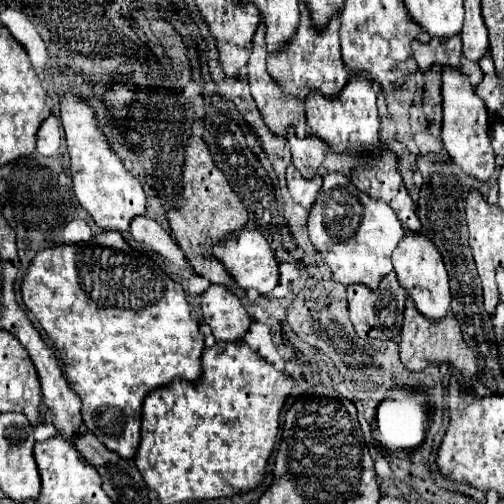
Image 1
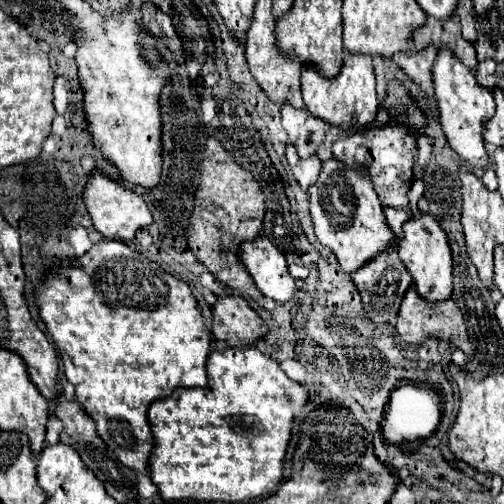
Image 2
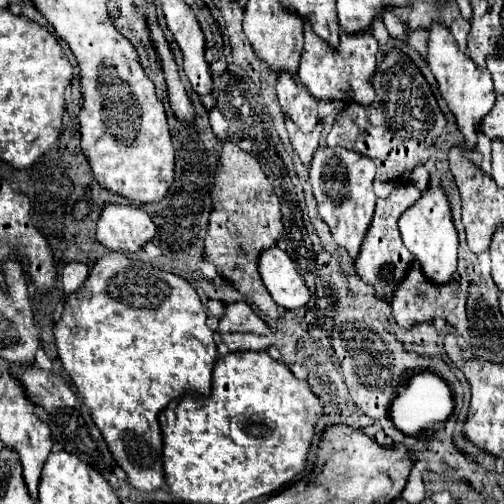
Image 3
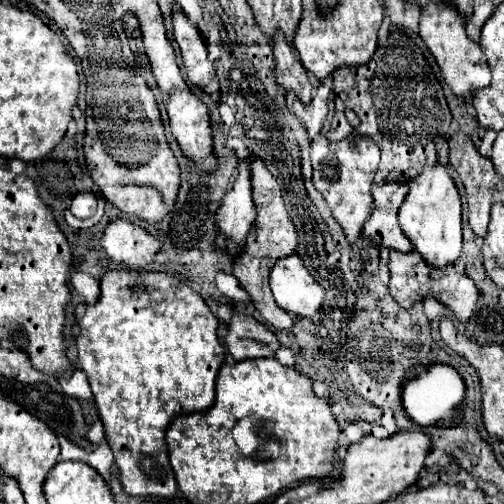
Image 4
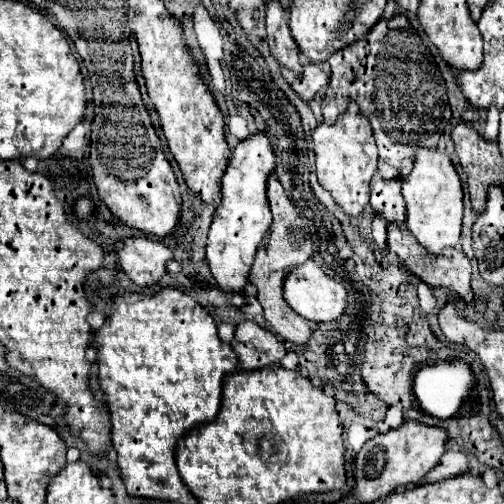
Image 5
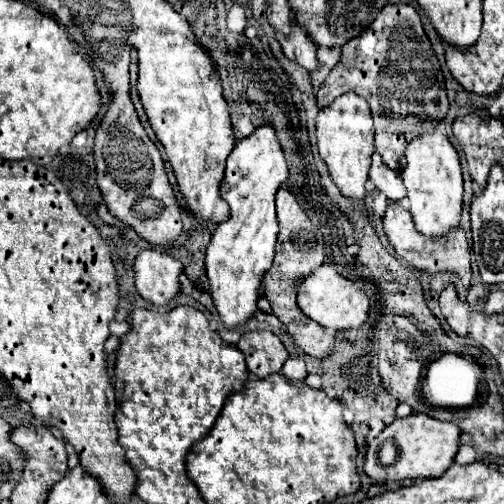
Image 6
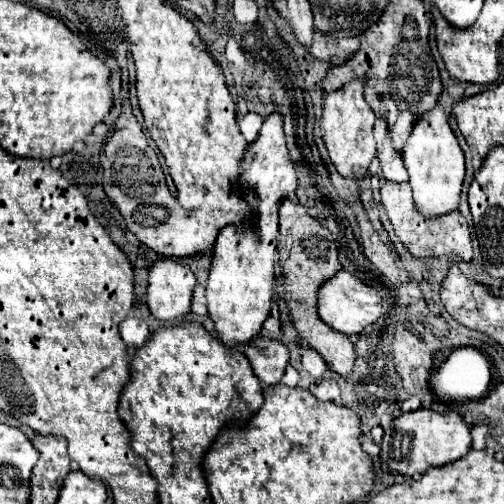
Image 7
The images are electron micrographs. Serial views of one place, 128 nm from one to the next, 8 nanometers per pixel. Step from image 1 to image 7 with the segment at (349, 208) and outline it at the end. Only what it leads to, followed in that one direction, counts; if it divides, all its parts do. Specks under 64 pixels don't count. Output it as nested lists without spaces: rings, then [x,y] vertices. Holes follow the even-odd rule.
[[[350,80],[344,88],[324,96],[322,112],[322,140],[328,148],[330,160],[338,172],[346,178],[360,178],[368,172],[368,166],[376,154],[374,142],[374,112],[364,100],[364,80]]]

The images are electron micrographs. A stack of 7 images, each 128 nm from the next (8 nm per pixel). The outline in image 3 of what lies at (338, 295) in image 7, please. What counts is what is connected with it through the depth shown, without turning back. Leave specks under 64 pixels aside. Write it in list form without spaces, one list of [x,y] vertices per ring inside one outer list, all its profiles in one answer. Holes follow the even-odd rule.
[[[268,248],[260,254],[258,270],[270,296],[282,310],[296,310],[312,298],[310,288],[296,270],[296,262],[280,248]]]

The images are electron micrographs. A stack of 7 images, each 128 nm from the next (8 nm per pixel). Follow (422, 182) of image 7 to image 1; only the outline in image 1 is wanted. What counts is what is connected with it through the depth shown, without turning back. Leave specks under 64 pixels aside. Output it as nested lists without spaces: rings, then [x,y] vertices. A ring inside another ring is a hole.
[[[408,232],[402,242],[398,244],[396,252],[392,254],[394,272],[398,276],[398,282],[408,290],[412,296],[418,312],[422,312],[428,318],[442,318],[450,310],[450,284],[448,284],[448,272],[444,266],[444,260],[440,252],[436,252],[436,246],[432,246],[432,240],[428,236],[418,232]]]

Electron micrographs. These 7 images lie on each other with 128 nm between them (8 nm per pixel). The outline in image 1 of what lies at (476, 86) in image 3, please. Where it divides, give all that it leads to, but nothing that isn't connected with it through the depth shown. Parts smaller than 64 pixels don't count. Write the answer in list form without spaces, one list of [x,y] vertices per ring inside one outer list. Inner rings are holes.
[[[442,68],[442,112],[444,112],[442,142],[446,152],[466,174],[476,176],[480,180],[490,180],[490,176],[494,174],[494,158],[496,158],[488,136],[490,116],[480,96],[476,96],[472,84],[468,84],[464,72],[452,72],[452,68]]]

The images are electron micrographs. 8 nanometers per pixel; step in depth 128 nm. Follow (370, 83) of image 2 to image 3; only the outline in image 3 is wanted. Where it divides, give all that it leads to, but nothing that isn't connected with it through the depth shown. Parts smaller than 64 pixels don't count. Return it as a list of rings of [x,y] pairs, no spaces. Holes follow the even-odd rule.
[[[308,20],[304,22],[304,50],[302,50],[302,58],[300,58],[300,68],[298,68],[298,80],[308,88],[308,92],[314,96],[314,98],[330,98],[330,100],[356,100],[360,104],[370,104],[374,100],[374,90],[372,90],[372,74],[376,70],[376,54],[378,54],[380,46],[378,46],[378,40],[374,38],[372,34],[372,28],[370,32],[364,32],[364,36],[344,36],[344,32],[340,32],[340,44],[338,48],[336,46],[330,46],[328,42],[320,40],[320,36],[314,34],[312,26],[308,24]]]

